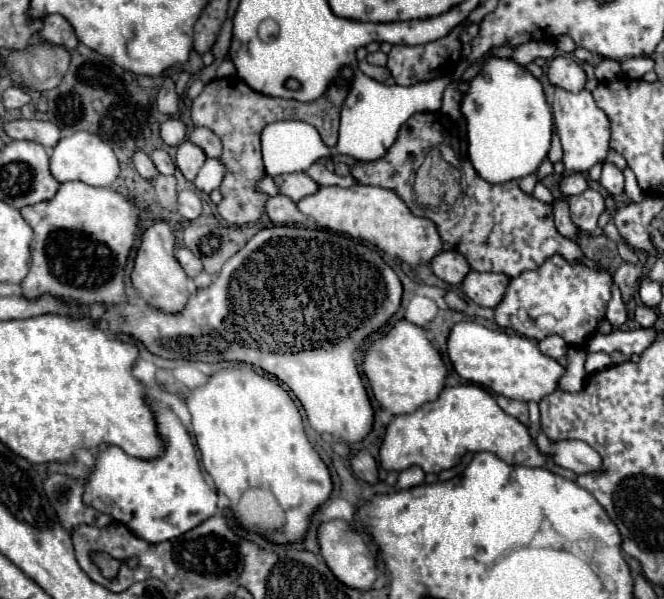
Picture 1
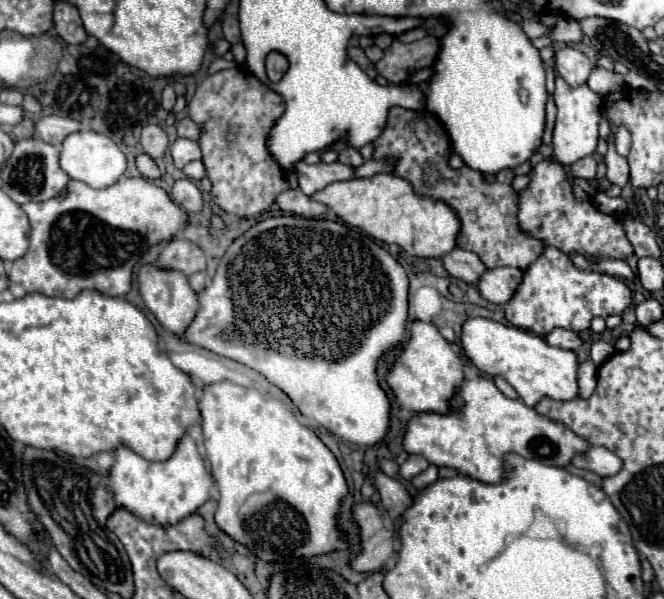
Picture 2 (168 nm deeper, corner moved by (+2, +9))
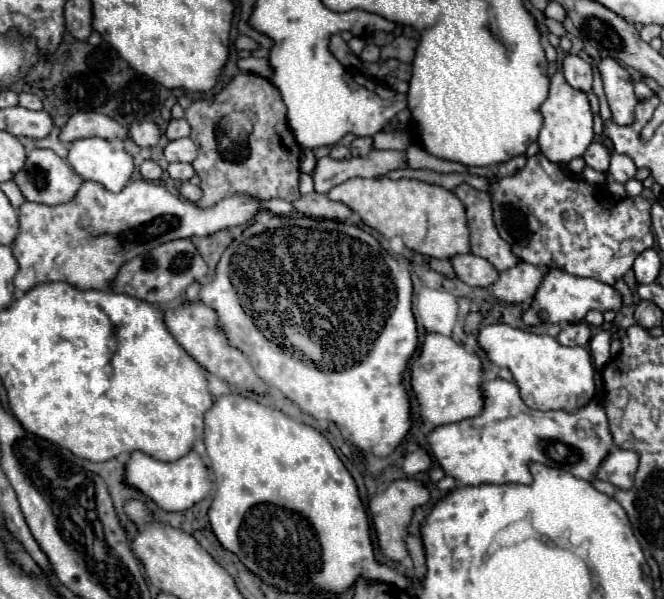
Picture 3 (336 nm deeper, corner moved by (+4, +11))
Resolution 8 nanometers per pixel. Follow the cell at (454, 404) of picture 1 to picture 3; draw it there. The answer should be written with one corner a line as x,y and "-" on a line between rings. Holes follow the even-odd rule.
484,380
482,386
484,408
478,416
444,424
434,428
426,438
432,454
440,462
442,470
468,486
478,484
530,484
530,462
542,462
552,468
566,470
582,480
592,480
602,458
612,446
606,412
600,406
602,400
592,400
576,414
564,410
534,410
528,408
518,392
518,386
508,380
-
586,418
586,438
580,430

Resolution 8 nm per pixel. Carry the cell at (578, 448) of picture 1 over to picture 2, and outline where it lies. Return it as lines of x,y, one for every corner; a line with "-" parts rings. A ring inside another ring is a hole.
592,446
586,454
580,454
572,460
574,466
578,468
584,468
584,470
590,470
590,472
596,472
598,476
602,478
608,478
608,476
614,476
620,472
622,468
622,460
612,452
612,450
606,450
602,446

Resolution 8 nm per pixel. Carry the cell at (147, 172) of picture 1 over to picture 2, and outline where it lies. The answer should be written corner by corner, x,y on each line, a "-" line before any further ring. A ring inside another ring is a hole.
140,154
140,156
136,158
136,166
138,166
138,170
140,170
140,174
142,174
144,178
150,178
150,180
160,178
160,170
158,170
156,162
154,162
148,154

